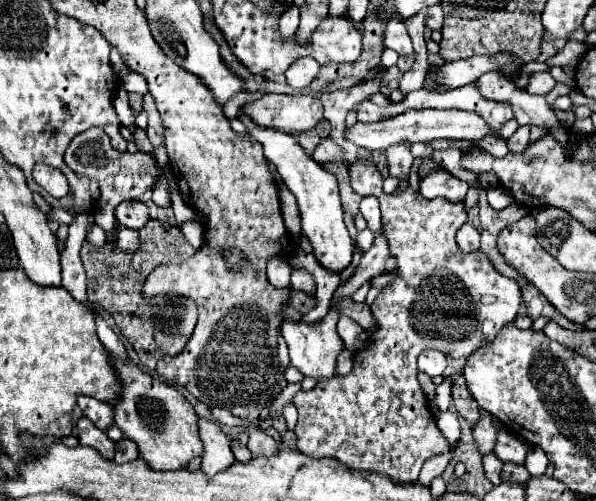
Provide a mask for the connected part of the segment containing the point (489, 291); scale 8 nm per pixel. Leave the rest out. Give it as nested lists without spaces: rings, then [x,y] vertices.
[[[355,159],[353,163],[349,163],[349,183],[351,183],[351,189],[361,195],[361,197],[367,197],[367,195],[375,195],[379,201],[381,201],[381,215],[383,215],[383,231],[385,231],[385,237],[387,237],[387,245],[389,245],[389,253],[391,257],[397,259],[397,265],[395,265],[395,277],[389,281],[389,285],[385,285],[377,299],[373,301],[371,305],[371,311],[373,311],[373,319],[375,319],[375,327],[371,331],[367,331],[367,343],[361,351],[357,351],[353,355],[353,369],[351,373],[347,375],[339,375],[339,377],[333,377],[331,381],[319,381],[311,391],[299,391],[295,393],[293,397],[293,405],[297,407],[299,411],[299,421],[297,421],[297,427],[295,427],[295,435],[297,435],[297,449],[307,455],[307,457],[333,457],[341,463],[345,463],[349,469],[359,469],[359,471],[377,471],[377,473],[383,473],[383,475],[389,475],[401,483],[409,483],[409,481],[417,481],[419,477],[419,471],[423,467],[423,463],[433,457],[433,455],[441,455],[441,453],[447,453],[451,447],[449,443],[445,441],[445,437],[441,435],[441,431],[437,429],[435,425],[435,417],[429,409],[429,401],[427,397],[423,395],[423,389],[417,381],[417,357],[423,349],[441,349],[441,353],[445,355],[451,355],[455,359],[459,357],[469,357],[473,351],[477,351],[479,347],[491,343],[495,339],[495,335],[509,323],[513,323],[513,319],[517,317],[517,311],[519,311],[519,305],[521,305],[521,289],[515,281],[503,277],[491,263],[491,259],[483,253],[483,251],[475,251],[475,253],[463,253],[455,241],[455,233],[457,229],[467,221],[467,209],[465,209],[465,203],[463,201],[449,201],[445,197],[435,197],[435,199],[425,199],[421,193],[413,191],[411,187],[403,189],[403,191],[397,191],[397,193],[391,193],[387,195],[383,191],[383,181],[369,181],[369,179],[383,179],[379,169],[377,169],[377,163],[371,161],[371,159]]]

